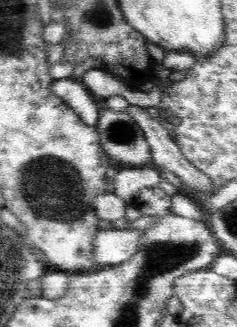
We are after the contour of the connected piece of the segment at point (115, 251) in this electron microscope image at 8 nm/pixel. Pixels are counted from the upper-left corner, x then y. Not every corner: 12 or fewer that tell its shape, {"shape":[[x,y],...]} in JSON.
{"shape":[[105,228],[93,241],[98,268],[131,259],[143,232]]}

